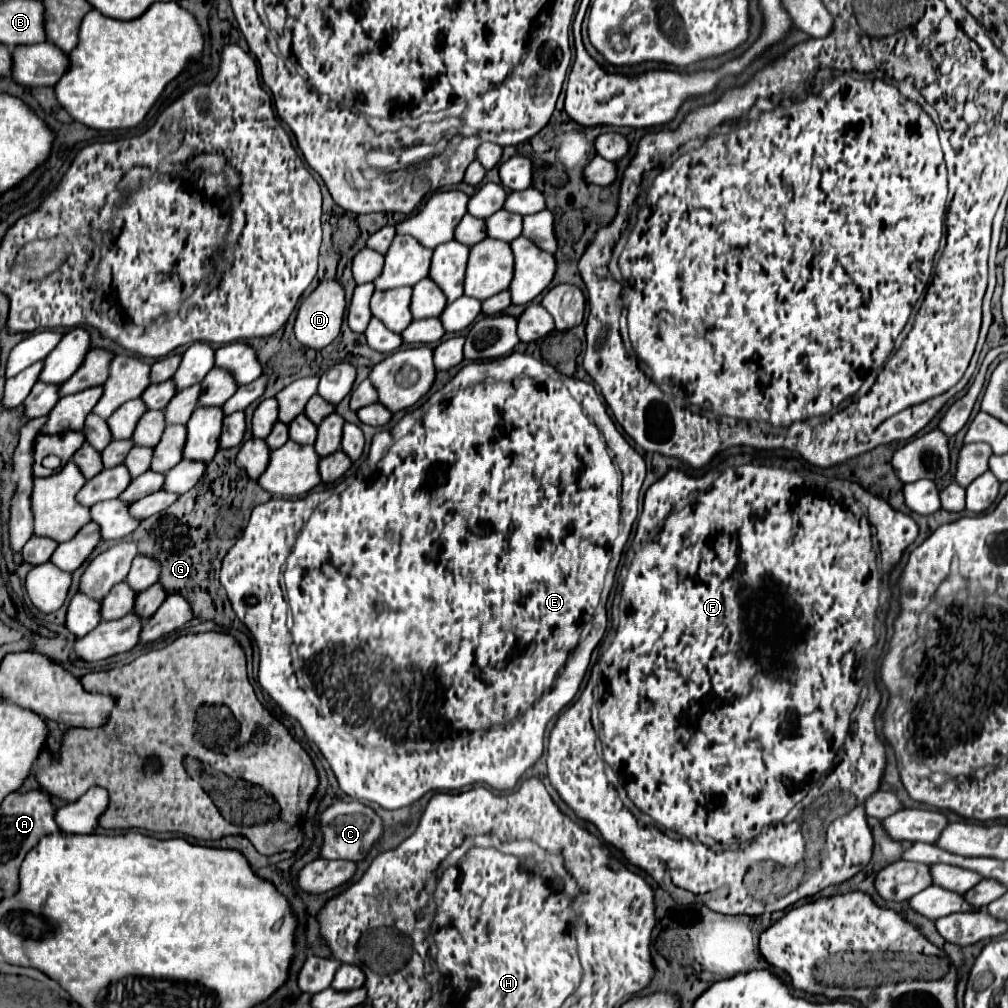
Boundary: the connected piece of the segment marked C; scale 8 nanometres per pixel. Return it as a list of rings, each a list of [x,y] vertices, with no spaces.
[[[334,801],[322,813],[318,813],[318,823],[322,827],[322,859],[350,859],[360,861],[366,857],[374,841],[382,835],[380,817],[360,801]]]

